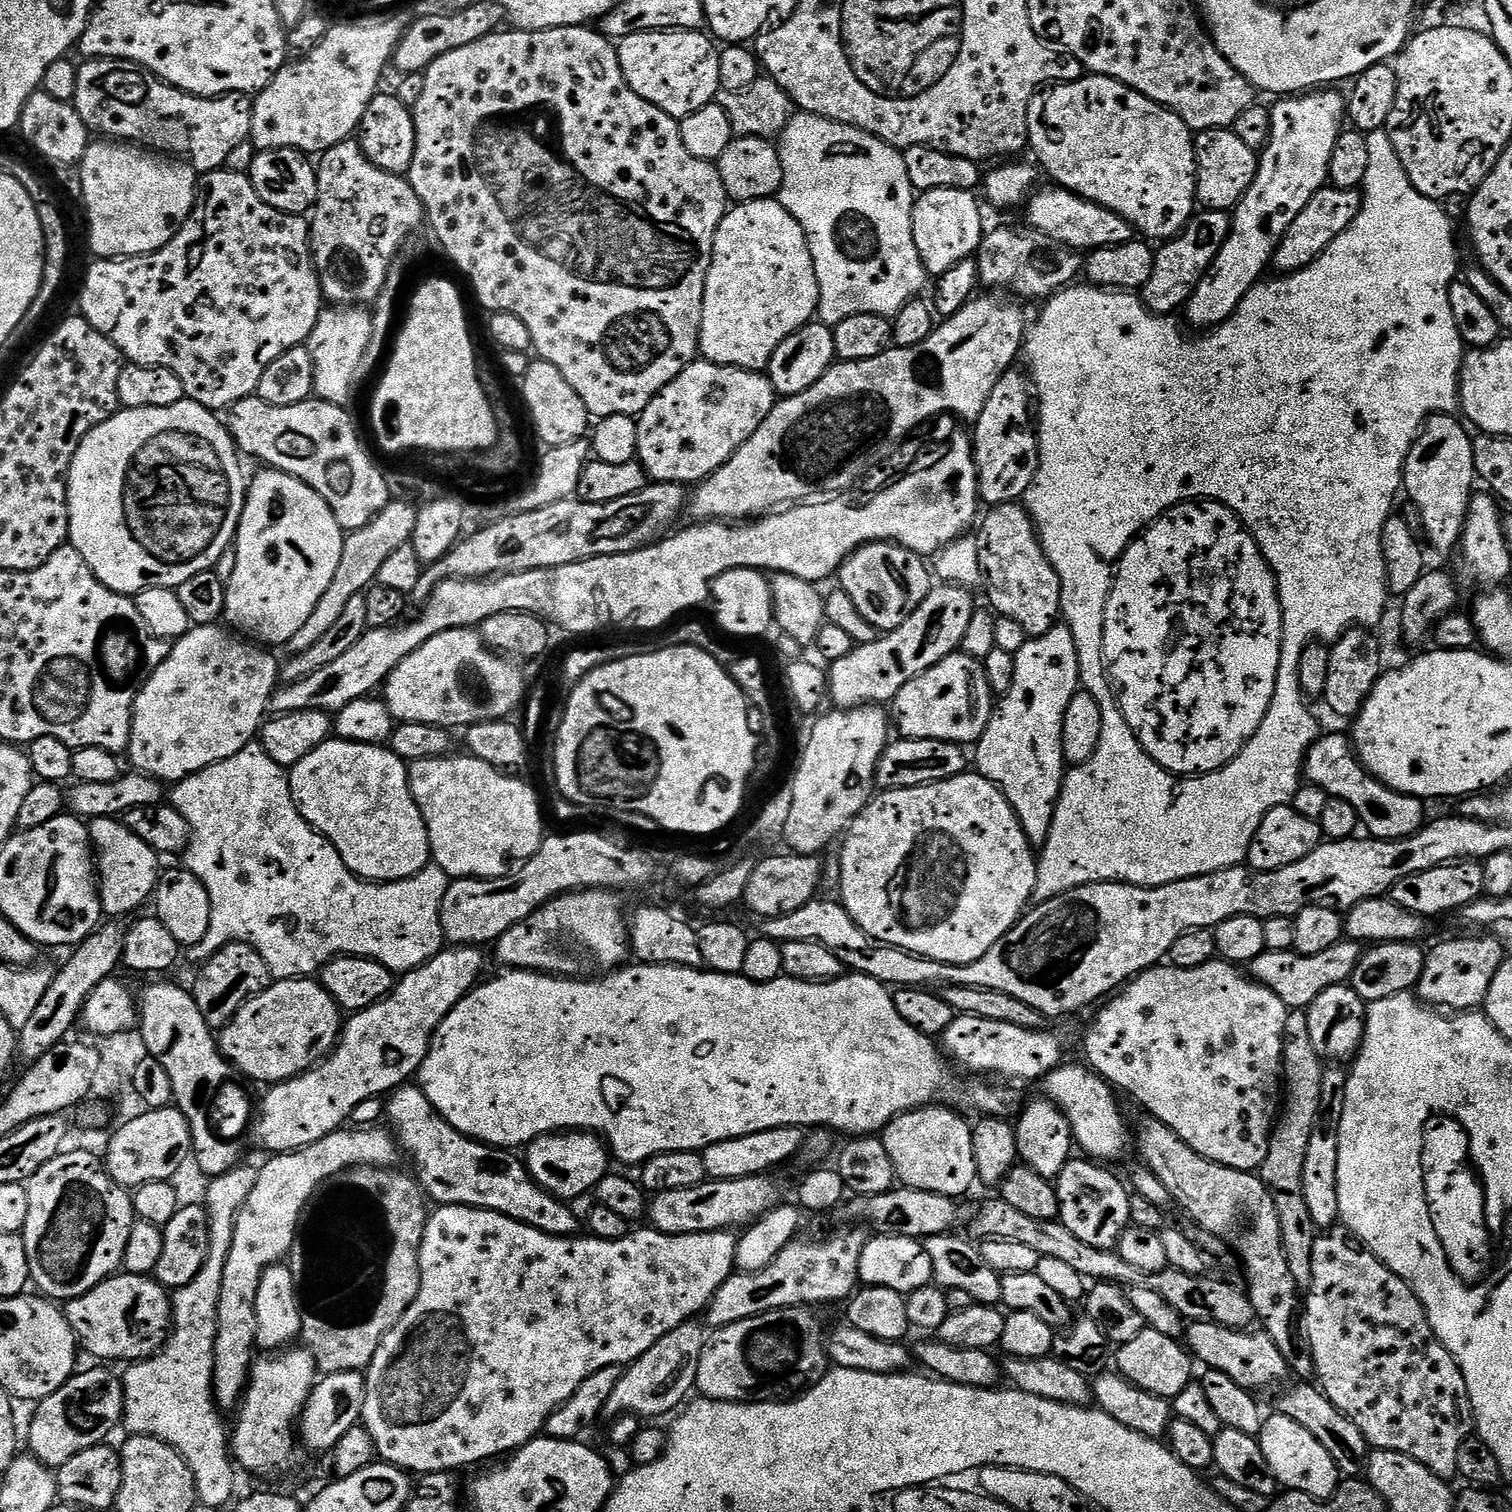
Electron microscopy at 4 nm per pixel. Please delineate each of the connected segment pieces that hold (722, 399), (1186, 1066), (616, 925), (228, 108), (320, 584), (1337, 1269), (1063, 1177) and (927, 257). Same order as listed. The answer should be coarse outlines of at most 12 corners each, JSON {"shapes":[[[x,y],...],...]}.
{"shapes":[[[697,358],[640,412],[649,481],[699,485],[762,426],[764,372]],[[1219,958],[1140,972],[1083,1059],[1207,1160],[1278,1116],[1278,994]],[[615,891],[555,896],[495,941],[512,970],[565,978],[630,956]],[[85,59],[89,133],[197,173],[252,134],[253,97],[192,96],[129,60]],[[309,484],[247,485],[223,619],[284,646],[346,533]],[[1343,1227],[1302,1336],[1373,1449],[1456,1476],[1466,1378],[1412,1287]],[[1069,1160],[1058,1219],[1086,1246],[1115,1249],[1133,1197],[1107,1167]],[[975,191],[912,205],[914,246],[939,278],[975,257],[986,231]]]}

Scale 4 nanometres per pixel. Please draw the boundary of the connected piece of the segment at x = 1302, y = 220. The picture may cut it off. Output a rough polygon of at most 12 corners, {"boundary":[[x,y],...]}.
{"boundary":[[1325,186],[1272,255],[1287,274],[1310,266],[1358,218],[1361,193]]}

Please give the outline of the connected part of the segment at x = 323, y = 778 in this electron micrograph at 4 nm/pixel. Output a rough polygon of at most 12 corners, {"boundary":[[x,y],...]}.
{"boundary":[[329,738],[290,769],[302,818],[361,880],[432,860],[408,764]]}

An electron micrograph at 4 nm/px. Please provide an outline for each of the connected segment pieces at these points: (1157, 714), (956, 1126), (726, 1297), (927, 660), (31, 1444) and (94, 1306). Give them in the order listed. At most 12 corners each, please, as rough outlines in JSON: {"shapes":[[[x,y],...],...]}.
{"shapes":[[[1215,500],[1129,544],[1104,662],[1155,764],[1262,726],[1276,575]],[[925,1106],[882,1133],[903,1187],[961,1198],[972,1124]],[[869,1229],[797,1238],[726,1277],[706,1309],[725,1328],[847,1301]],[[933,587],[902,626],[831,661],[840,710],[887,705],[957,651],[971,591]],[[77,1371],[35,1405],[27,1451],[57,1470],[124,1419],[119,1375]],[[117,1274],[62,1308],[97,1361],[155,1356],[169,1289]]]}

